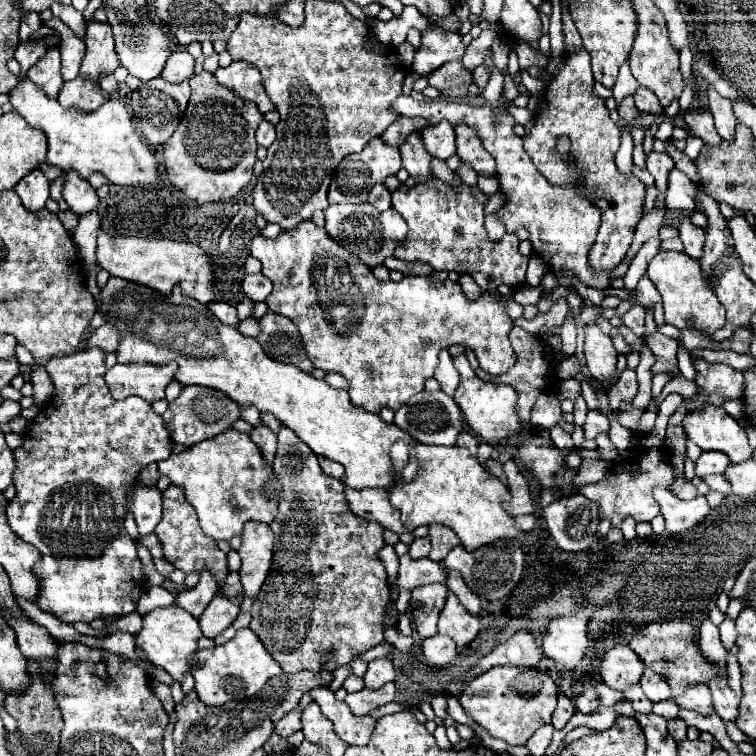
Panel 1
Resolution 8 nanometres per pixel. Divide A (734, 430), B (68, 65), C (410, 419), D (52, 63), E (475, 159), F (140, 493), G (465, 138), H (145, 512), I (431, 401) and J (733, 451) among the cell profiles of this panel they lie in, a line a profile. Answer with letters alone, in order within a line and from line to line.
A J
B
C I
D
E G
F H

